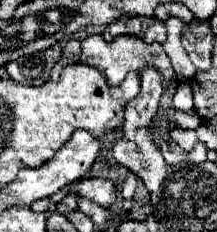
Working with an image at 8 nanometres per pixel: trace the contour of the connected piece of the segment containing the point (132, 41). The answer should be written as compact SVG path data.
M102 35L86 37L86 39L82 41L80 63L90 65L90 67L96 67L96 69L106 77L106 83L108 83L108 85L116 85L116 87L124 81L124 77L126 77L128 71L140 73L146 65L154 65L154 67L160 71L164 89L168 89L168 87L172 85L172 81L176 79L174 69L172 69L172 65L170 65L170 59L168 59L168 55L164 53L164 47L162 47L160 43L148 45L148 43L144 43L140 37L116 37L116 41L112 41L112 43L106 43Z

